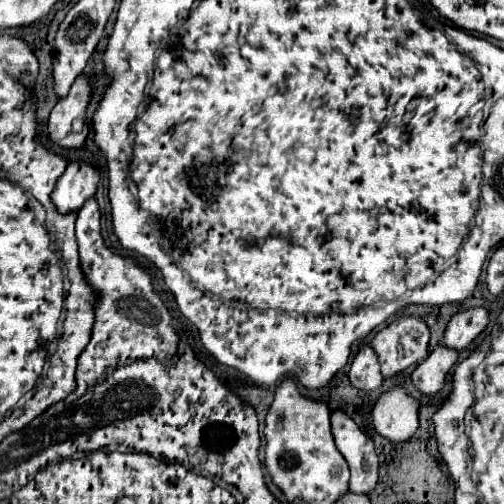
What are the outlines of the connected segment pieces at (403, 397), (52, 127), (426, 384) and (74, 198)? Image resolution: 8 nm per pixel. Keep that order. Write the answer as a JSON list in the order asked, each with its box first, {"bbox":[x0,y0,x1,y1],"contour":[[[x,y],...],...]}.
[{"bbox":[370,386,420,444],"contour":[[[392,386],[376,398],[370,418],[380,436],[392,444],[406,444],[418,430],[418,408],[420,400],[406,386]]]},{"bbox":[48,74,92,148],"contour":[[[80,74],[70,92],[62,96],[50,118],[48,132],[50,140],[60,148],[80,148],[90,132],[90,124],[86,120],[86,110],[92,100],[92,76]]]},{"bbox":[412,344,458,396],"contour":[[[438,344],[412,372],[414,386],[426,396],[434,396],[444,386],[444,380],[456,360],[458,352],[454,348]]]},{"bbox":[52,160,100,212],"contour":[[[74,160],[66,166],[52,192],[52,202],[60,212],[76,212],[82,208],[88,196],[96,194],[100,170],[92,162]]]}]

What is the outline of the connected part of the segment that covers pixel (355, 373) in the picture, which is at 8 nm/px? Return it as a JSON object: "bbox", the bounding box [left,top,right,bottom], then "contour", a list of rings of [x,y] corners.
{"bbox":[350,344,384,390],"contour":[[[362,344],[352,360],[352,368],[350,368],[350,380],[352,386],[360,388],[360,390],[376,390],[380,388],[384,376],[380,372],[380,364],[376,358],[376,352],[372,350],[372,346]]]}

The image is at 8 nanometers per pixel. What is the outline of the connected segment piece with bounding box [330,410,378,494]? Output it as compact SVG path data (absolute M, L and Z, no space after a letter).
M334 410L330 424L336 446L350 464L350 490L368 494L378 482L378 456L372 438L368 438L344 410Z

